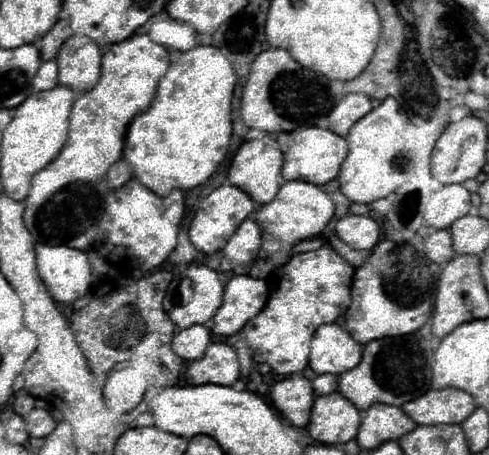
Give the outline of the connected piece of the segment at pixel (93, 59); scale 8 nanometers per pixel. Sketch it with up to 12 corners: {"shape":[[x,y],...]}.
{"shape":[[85,35],[69,37],[57,53],[59,83],[91,89],[103,53]]}

